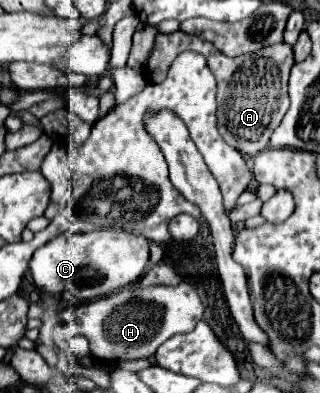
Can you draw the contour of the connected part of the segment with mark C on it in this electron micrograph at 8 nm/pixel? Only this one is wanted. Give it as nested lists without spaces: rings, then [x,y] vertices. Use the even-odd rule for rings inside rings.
[[[94,230],[84,234],[64,232],[38,248],[30,262],[30,272],[38,288],[50,294],[70,290],[78,300],[94,300],[134,284],[150,258],[148,238],[128,234],[124,230]]]

